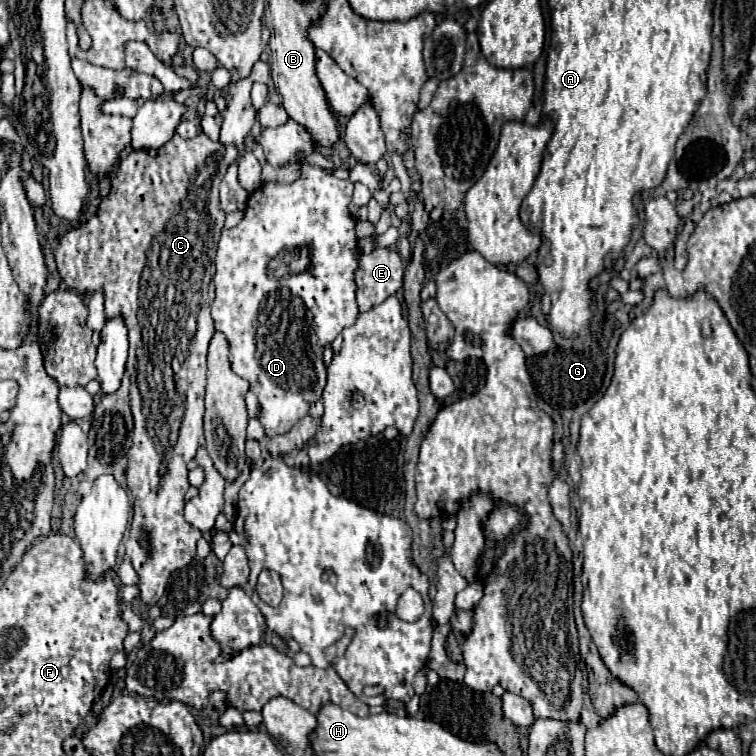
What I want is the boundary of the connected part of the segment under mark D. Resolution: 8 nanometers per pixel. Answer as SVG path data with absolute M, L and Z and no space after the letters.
M302 165L300 179L296 179L290 185L282 185L282 183L260 185L248 197L244 219L236 227L224 229L222 237L218 241L218 253L216 253L216 259L214 259L214 265L216 265L216 275L214 275L216 297L214 297L214 303L210 307L212 319L214 319L214 329L228 337L228 341L230 341L228 343L228 347L230 347L228 361L232 365L232 371L236 375L240 375L242 379L246 379L250 383L250 391L256 393L256 397L260 401L258 421L262 423L268 437L288 433L288 429L292 429L292 425L308 413L308 407L322 397L322 389L326 385L326 367L324 367L324 361L322 361L322 351L328 343L332 343L342 333L344 327L350 327L358 317L354 271L358 269L360 251L358 251L358 239L356 239L356 231L354 231L354 217L348 211L348 203L350 203L350 197L352 197L352 187L354 187L352 181L338 179L334 175L326 175L326 171L320 169L320 167Z

